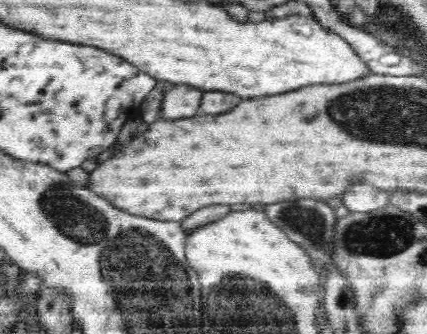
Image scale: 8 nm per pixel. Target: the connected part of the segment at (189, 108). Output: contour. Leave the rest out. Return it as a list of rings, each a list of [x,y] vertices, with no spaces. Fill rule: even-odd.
[[[176,84],[165,93],[163,118],[177,119],[194,116],[199,111],[203,90],[189,84]]]

